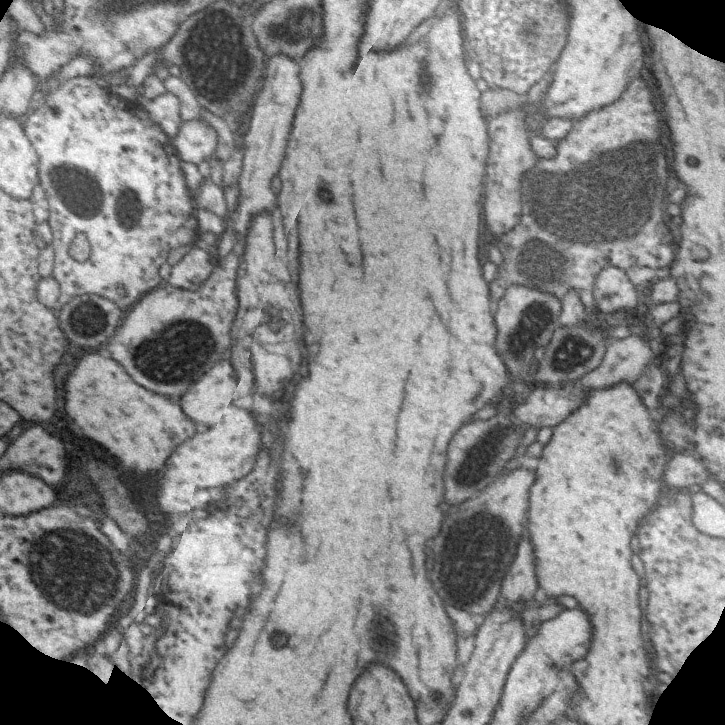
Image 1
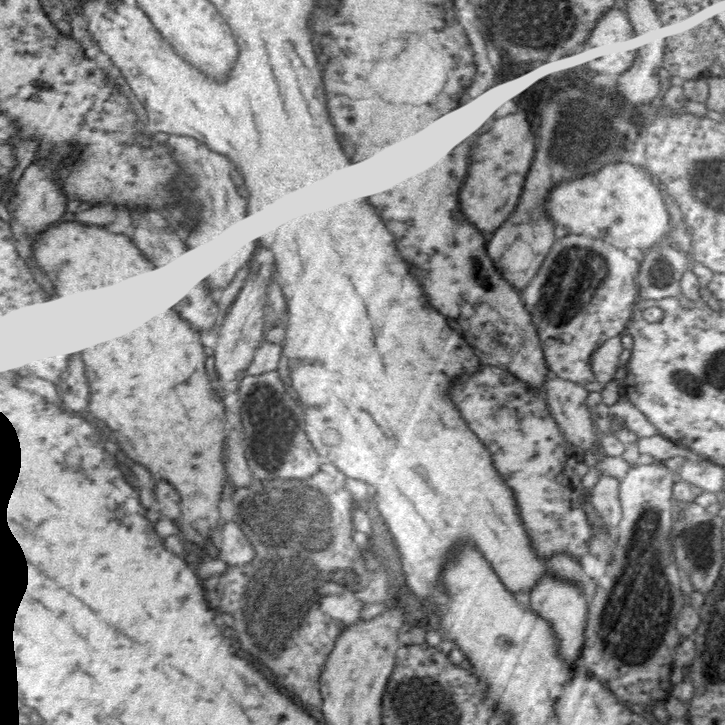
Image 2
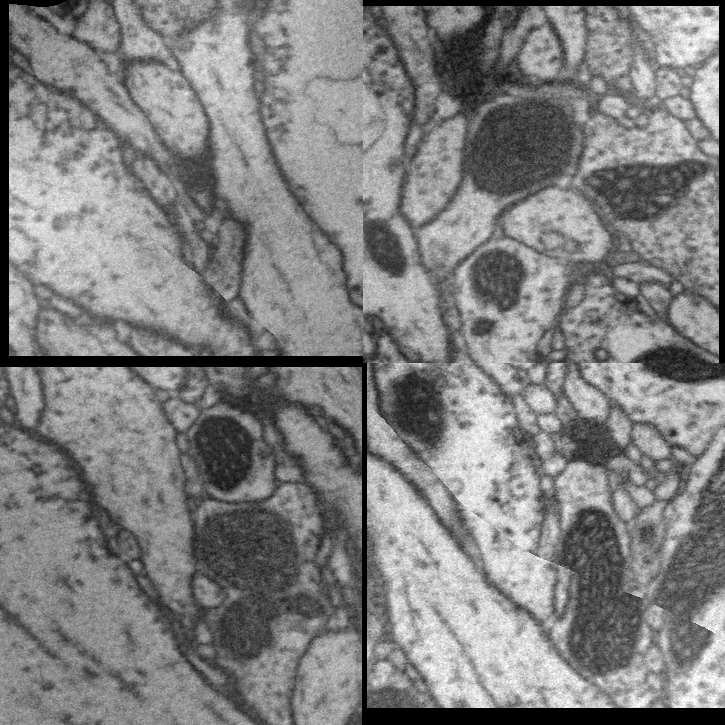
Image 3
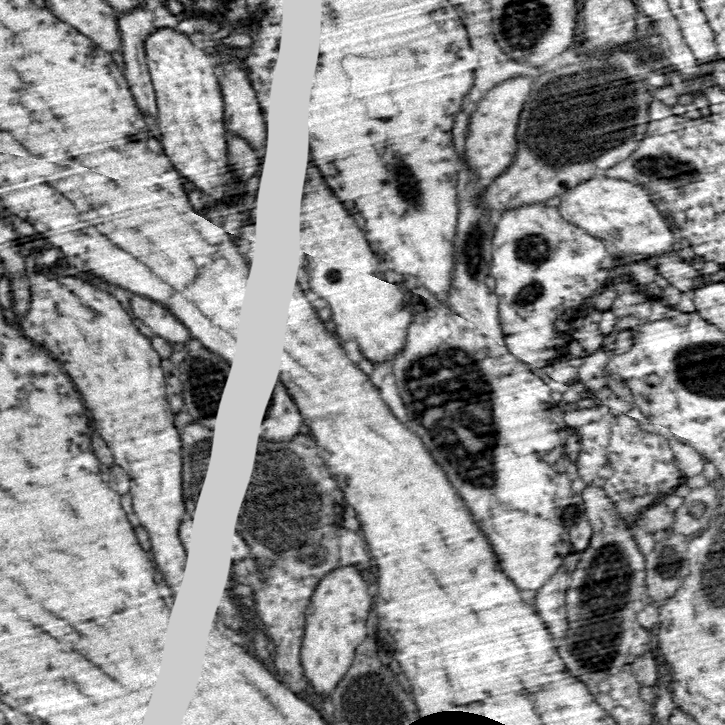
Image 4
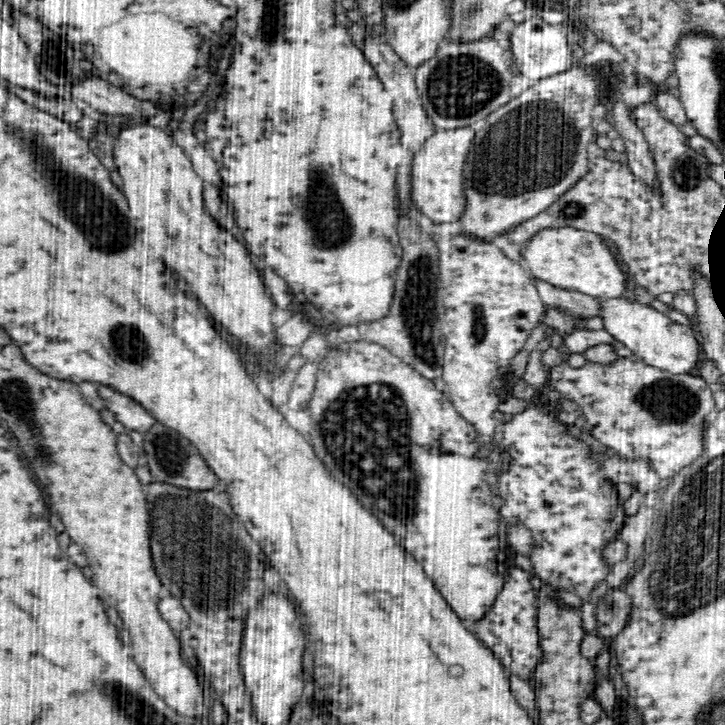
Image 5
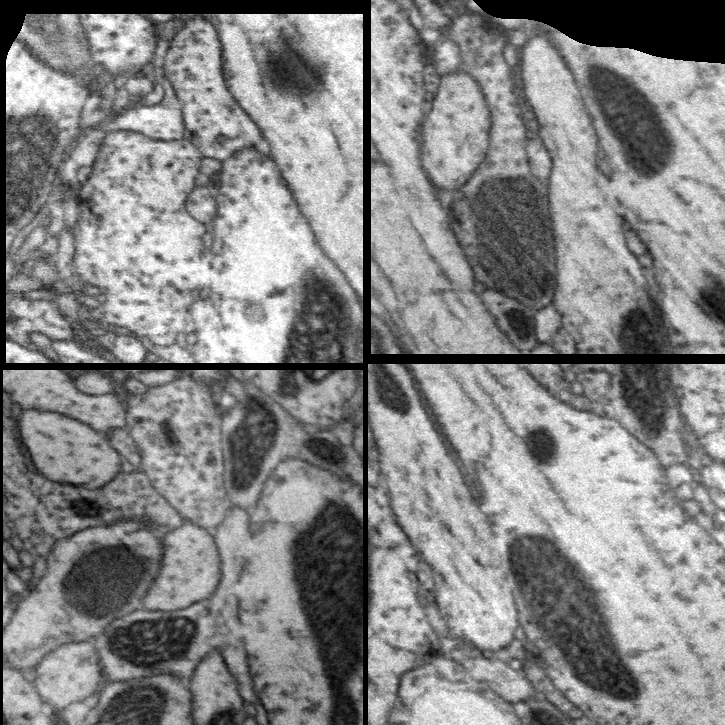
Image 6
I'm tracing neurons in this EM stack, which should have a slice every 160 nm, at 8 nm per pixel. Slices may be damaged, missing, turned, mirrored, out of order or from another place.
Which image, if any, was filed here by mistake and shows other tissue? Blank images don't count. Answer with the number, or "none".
none

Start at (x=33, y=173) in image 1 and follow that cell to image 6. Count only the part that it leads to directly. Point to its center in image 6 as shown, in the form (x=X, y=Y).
(x=32, y=379)

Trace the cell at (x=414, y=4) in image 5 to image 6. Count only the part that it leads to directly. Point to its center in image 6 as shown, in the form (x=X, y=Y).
(x=218, y=711)

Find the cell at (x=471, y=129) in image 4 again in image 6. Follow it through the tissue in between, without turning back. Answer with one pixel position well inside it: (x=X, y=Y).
(x=188, y=570)

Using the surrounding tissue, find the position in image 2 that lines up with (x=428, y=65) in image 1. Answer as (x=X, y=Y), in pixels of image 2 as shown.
(x=498, y=627)

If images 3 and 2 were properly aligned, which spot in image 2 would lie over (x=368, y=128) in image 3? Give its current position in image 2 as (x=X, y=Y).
(x=433, y=83)

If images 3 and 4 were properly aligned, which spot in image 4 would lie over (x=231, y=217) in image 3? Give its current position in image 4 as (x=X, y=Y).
(x=221, y=174)

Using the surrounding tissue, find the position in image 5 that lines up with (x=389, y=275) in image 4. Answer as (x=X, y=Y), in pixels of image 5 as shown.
(x=338, y=337)

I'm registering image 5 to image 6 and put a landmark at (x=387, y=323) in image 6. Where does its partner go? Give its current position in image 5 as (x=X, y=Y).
(x=299, y=431)

